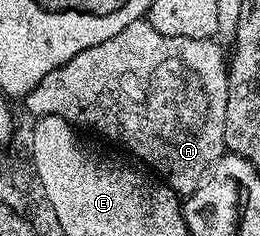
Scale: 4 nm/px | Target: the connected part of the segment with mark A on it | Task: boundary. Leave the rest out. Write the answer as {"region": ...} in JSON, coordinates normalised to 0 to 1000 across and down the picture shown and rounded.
{"region":[[[562,76],[531,81],[512,89],[512,106],[481,106],[450,157],[419,157],[419,174],[388,174],[388,191],[358,191],[358,208],[296,225],[296,242],[262,267],[158,326],[158,343],[142,343],[142,360],[96,411],[104,470],[119,496],[215,487],[277,521],[292,547],[338,538],[462,606],[538,674],[538,695],[569,691],[550,699],[692,831],[715,835],[765,788],[819,695],[865,648],[881,275],[865,254],[865,216],[838,191],[823,161],[635,157],[635,140],[604,140]]]}

